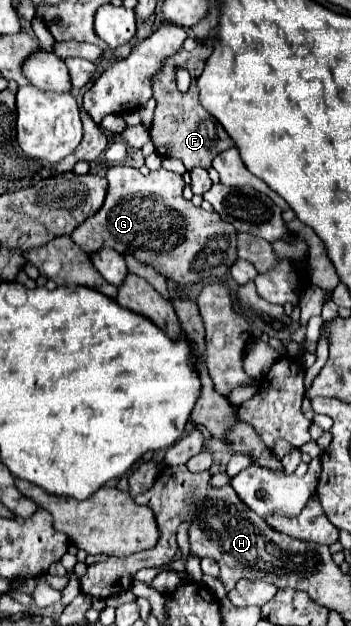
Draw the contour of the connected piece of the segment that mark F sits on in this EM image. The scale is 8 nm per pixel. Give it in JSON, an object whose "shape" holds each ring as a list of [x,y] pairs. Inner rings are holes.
{"shape":[[[200,45],[194,51],[184,51],[184,49],[178,51],[174,57],[170,57],[170,61],[166,61],[166,69],[162,69],[162,73],[158,73],[158,77],[154,77],[154,85],[152,85],[154,99],[156,99],[156,111],[154,111],[152,131],[150,131],[152,143],[162,157],[180,159],[188,171],[192,171],[194,167],[208,169],[216,155],[234,147],[234,141],[228,137],[224,127],[198,101],[196,81],[206,65],[206,59],[212,55],[212,49],[214,49],[212,45]],[[178,67],[188,69],[192,75],[192,85],[186,93],[180,93],[176,87],[176,69]]]}

